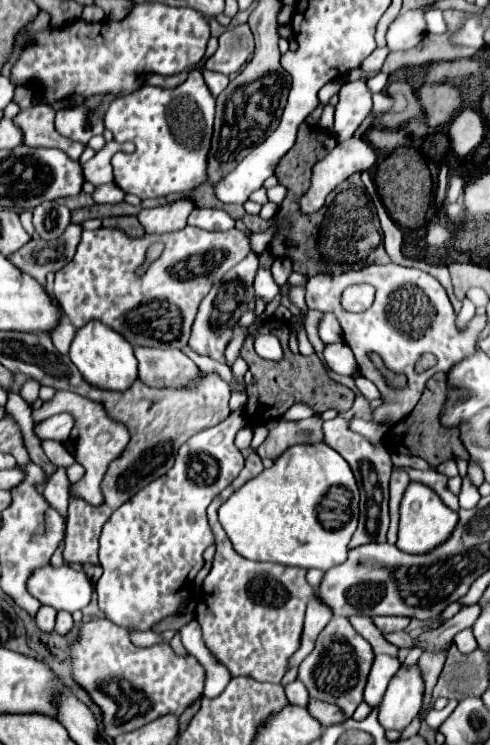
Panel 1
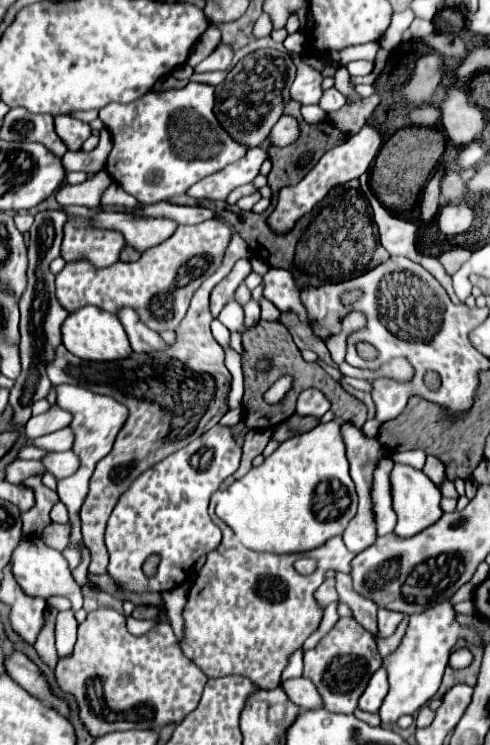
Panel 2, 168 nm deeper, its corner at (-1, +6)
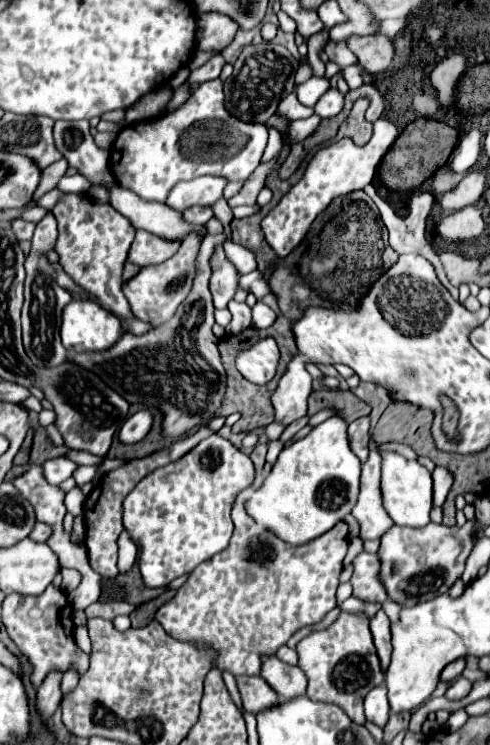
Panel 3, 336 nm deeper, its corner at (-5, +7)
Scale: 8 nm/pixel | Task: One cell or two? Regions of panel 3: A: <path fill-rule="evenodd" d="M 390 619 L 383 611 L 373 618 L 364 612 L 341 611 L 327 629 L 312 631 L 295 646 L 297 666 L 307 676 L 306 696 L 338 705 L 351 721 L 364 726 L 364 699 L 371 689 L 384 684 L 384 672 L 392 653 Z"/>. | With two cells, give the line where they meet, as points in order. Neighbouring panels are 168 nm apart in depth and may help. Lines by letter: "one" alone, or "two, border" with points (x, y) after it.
A: two, border (370, 618), (369, 631), (372, 637), (372, 644), (379, 666), (383, 672)

